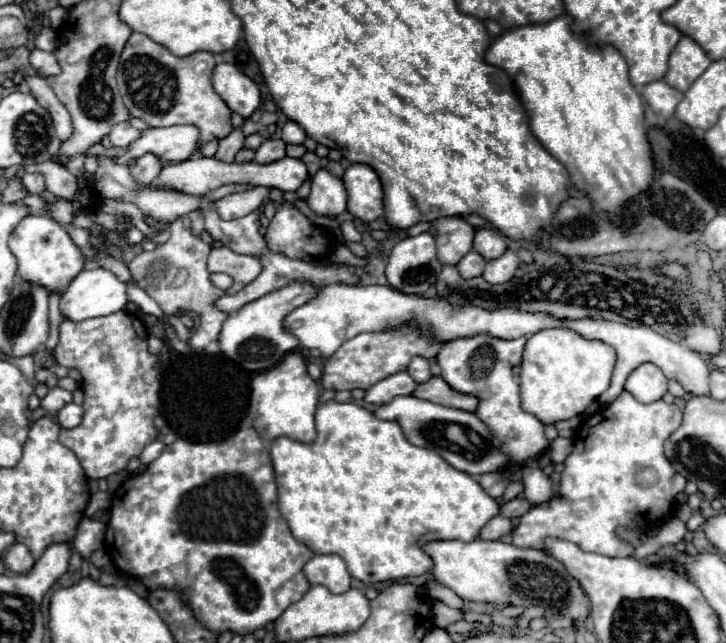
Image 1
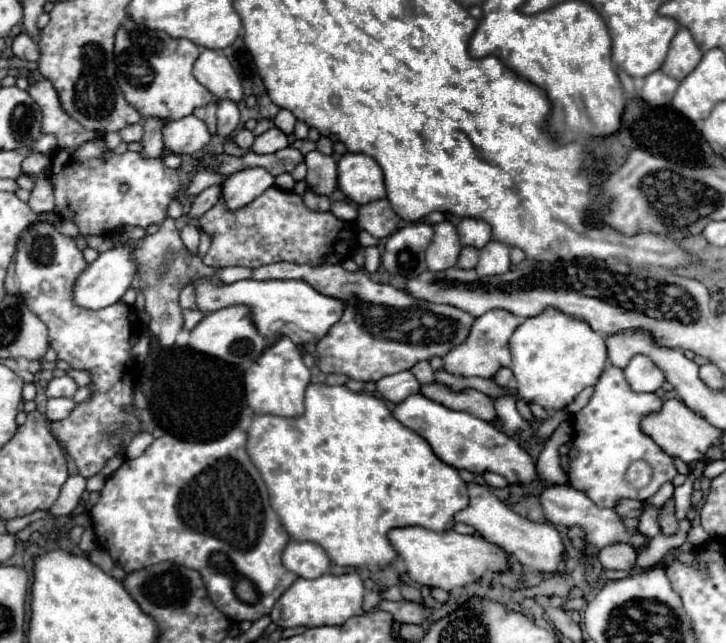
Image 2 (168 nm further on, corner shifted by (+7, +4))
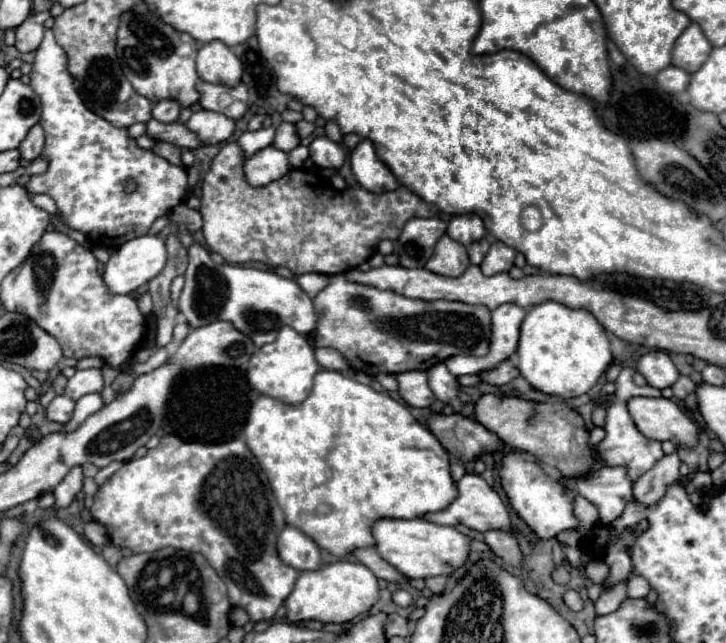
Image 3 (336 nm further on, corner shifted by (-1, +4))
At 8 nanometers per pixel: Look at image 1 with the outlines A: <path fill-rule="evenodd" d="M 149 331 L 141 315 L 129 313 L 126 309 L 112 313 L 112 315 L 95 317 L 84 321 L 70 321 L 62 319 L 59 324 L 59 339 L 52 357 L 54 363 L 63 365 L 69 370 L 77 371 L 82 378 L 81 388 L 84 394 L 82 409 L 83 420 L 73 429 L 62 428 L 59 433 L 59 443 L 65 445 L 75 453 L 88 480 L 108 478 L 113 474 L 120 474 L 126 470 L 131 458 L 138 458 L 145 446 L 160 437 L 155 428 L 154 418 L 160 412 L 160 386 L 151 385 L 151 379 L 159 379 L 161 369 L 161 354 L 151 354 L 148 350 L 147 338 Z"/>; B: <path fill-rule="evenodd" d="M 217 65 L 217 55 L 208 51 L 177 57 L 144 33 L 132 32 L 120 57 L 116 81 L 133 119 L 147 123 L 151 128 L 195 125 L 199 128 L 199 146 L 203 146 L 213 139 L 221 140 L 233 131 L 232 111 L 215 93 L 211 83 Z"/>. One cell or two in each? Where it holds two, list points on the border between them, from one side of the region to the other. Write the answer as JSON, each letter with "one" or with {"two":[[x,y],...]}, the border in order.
{"A":"one","B":"one"}

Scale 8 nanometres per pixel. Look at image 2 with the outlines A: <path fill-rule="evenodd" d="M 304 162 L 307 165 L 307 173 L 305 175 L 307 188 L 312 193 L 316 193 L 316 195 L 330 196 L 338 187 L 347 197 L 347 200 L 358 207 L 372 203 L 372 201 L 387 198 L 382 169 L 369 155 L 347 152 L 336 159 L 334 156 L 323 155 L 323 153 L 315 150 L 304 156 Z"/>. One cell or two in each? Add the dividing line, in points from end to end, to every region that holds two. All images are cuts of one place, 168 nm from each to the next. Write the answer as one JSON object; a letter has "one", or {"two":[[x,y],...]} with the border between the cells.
{"A":{"two":[[337,159],[337,173],[337,186]]}}

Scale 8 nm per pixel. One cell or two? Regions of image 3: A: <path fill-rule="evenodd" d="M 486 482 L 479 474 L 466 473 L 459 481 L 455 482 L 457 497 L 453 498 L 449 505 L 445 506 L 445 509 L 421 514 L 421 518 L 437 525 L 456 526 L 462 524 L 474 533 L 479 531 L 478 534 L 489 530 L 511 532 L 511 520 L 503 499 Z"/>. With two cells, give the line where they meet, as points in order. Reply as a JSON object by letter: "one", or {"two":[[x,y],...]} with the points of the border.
{"A":"one"}

